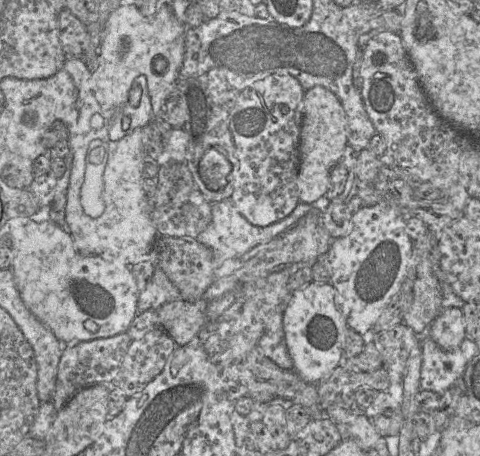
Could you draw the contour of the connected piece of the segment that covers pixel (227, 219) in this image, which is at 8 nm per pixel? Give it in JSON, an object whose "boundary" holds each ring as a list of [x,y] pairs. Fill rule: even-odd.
{"boundary":[[[326,195],[313,204],[299,202],[293,212],[286,218],[266,227],[259,227],[249,223],[236,209],[230,199],[222,200],[212,204],[211,222],[196,239],[210,248],[218,261],[240,257],[252,248],[282,235],[304,218],[312,209],[323,212],[328,204],[329,201]]]}

